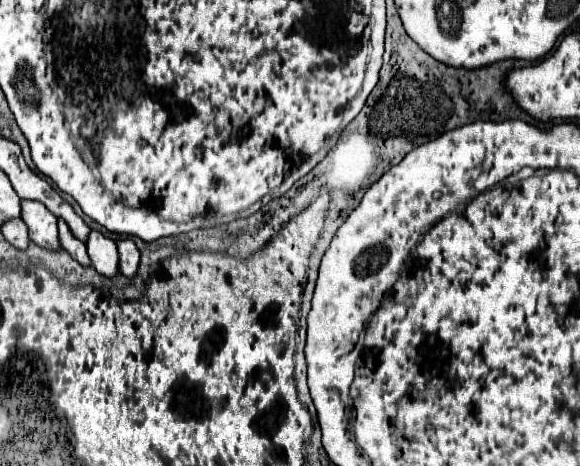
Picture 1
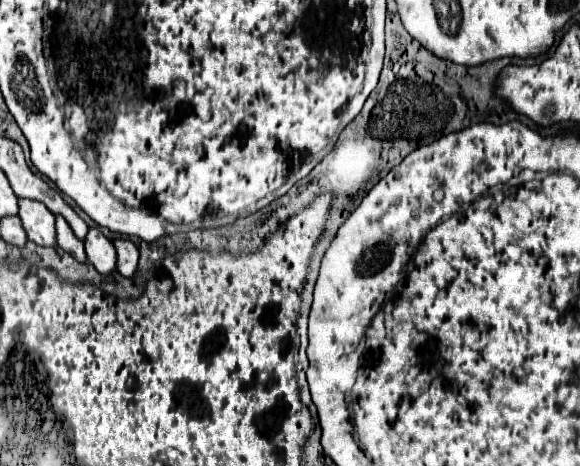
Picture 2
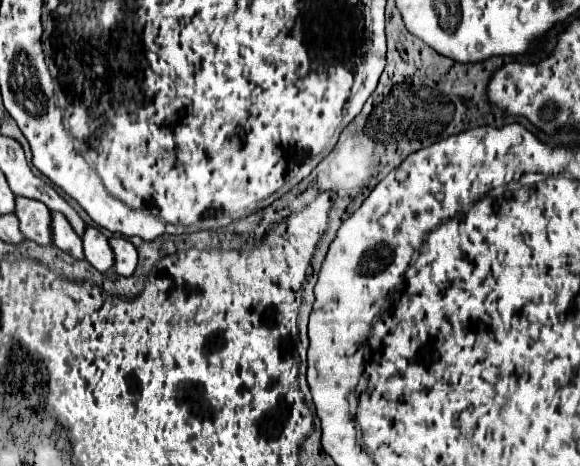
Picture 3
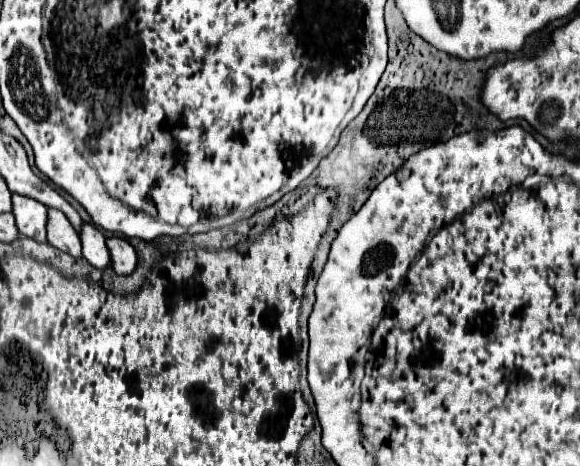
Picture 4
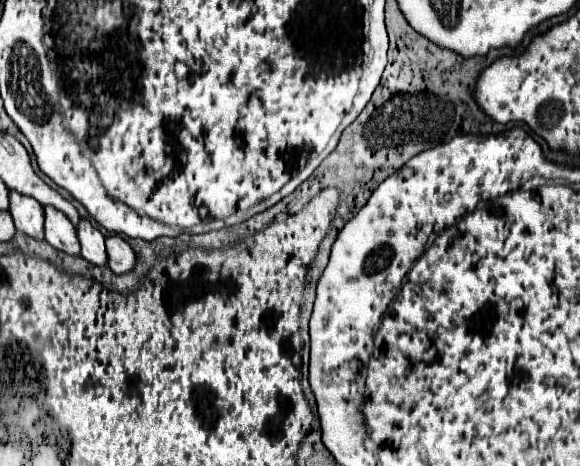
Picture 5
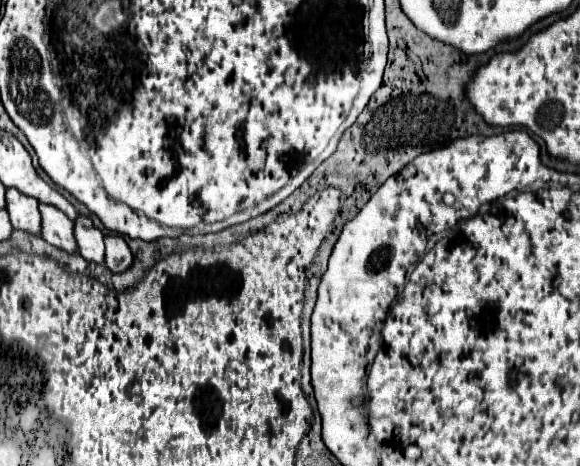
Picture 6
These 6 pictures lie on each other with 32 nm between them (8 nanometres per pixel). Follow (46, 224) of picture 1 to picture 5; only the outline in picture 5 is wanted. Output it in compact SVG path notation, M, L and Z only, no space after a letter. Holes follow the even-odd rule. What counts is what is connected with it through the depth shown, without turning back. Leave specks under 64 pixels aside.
M10 192L10 214L14 220L14 226L18 232L24 232L32 238L42 240L44 238L44 212L42 204L38 200L32 200L28 196L20 196L20 192Z

